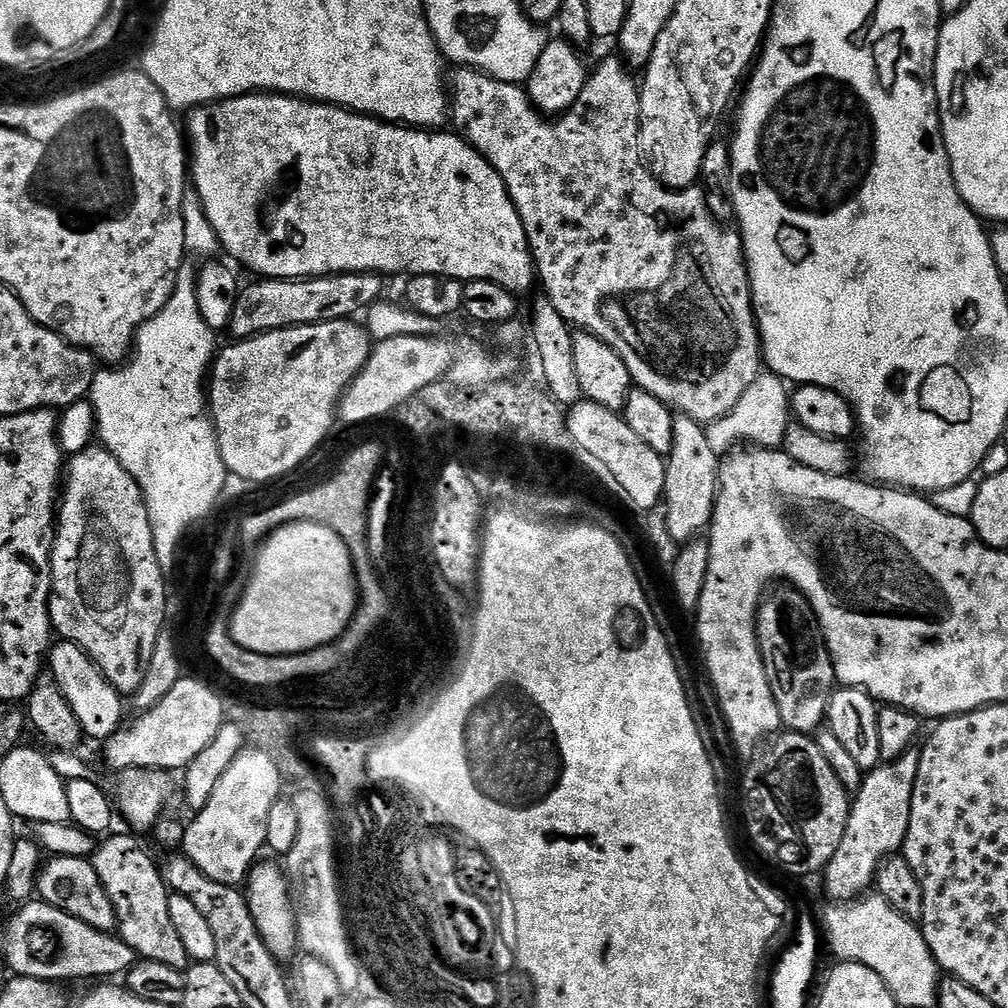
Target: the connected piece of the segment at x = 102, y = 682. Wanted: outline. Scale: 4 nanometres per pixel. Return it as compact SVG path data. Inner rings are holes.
M56 642L51 645L46 656L52 677L58 682L66 702L70 702L70 710L74 710L74 718L78 718L80 729L85 737L93 736L97 742L103 742L116 731L124 719L124 704L121 693L100 673L100 667L82 651L79 644Z

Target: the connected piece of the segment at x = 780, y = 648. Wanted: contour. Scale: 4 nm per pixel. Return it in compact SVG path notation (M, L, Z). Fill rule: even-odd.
M776 582L760 597L760 608L756 611L756 641L760 647L760 657L778 706L781 725L789 732L801 732L812 736L825 727L828 718L828 703L837 687L832 656L828 653L828 643L820 629L816 611L803 594L787 582Z

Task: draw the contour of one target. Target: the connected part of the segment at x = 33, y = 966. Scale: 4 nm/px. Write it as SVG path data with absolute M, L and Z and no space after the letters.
M32 898L28 900L27 903L21 903L15 910L17 910L17 912L9 918L8 925L4 928L5 961L3 961L3 963L7 965L7 967L11 969L16 976L29 976L35 980L47 980L49 982L61 982L60 980L96 980L92 982L104 982L109 978L116 978L112 976L123 977L136 964L138 959L136 952L130 946L126 946L126 942L121 940L119 935L110 932L103 932L102 930L94 930L94 926L86 926L86 922L82 922L78 918L74 918L70 914L66 914L66 910L58 910L58 906L50 906L42 899Z

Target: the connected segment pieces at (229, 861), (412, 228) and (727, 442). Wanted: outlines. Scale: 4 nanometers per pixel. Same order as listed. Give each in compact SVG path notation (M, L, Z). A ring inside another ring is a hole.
M245 747L232 759L226 774L218 778L218 786L208 799L208 805L195 813L184 830L183 855L214 882L240 886L248 879L256 856L266 845L266 817L270 806L281 799L282 781L278 763L272 754L256 747Z
M251 92L248 96L235 96L229 100L217 100L214 104L206 104L203 108L193 108L187 113L188 116L188 132L186 128L186 144L190 149L190 184L194 189L196 197L200 199L200 205L204 207L206 218L210 222L210 226L214 230L214 234L220 240L220 248L223 251L228 251L234 259L240 264L245 264L252 272L257 272L257 277L267 278L269 280L306 280L318 276L337 276L340 272L374 272L383 274L385 277L391 278L396 276L399 272L405 272L405 277L411 278L413 276L421 276L422 274L434 274L435 276L449 276L455 280L463 280L465 282L470 280L489 280L498 286L502 286L507 292L519 294L524 292L531 286L532 280L534 284L534 261L532 253L528 246L528 239L526 238L526 230L524 224L520 220L518 210L514 206L514 202L508 197L506 186L502 182L502 178L498 174L498 170L494 170L494 166L490 166L490 162L478 150L474 150L471 144L459 134L453 134L448 130L417 130L402 124L389 124L387 120L378 120L374 116L363 116L360 112L349 112L347 108L336 108L332 104L318 104L301 100L299 96L281 96L270 92ZM290 170L298 173L296 179L296 189L292 192L292 196L288 196L288 200L284 200L284 204L274 206L274 210L270 210L266 214L266 218L260 217L260 203L266 202L268 192L273 192L276 184L280 184L282 173Z
M761 374L746 386L746 394L738 398L734 410L707 425L706 438L718 454L727 454L737 446L779 449L790 427L790 392L785 381L775 374Z

